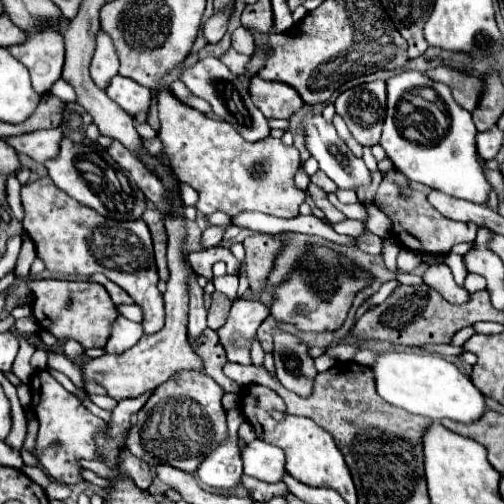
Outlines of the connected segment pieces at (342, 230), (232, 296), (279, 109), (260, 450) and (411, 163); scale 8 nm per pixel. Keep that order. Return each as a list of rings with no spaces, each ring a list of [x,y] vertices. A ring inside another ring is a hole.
[[[324,220],[334,232],[338,234],[346,234],[346,236],[358,236],[358,232],[364,232],[366,226],[362,222],[356,222],[356,220],[346,220],[346,222],[340,222],[340,224],[330,224],[328,220]]]
[[[220,276],[220,278],[214,278],[214,288],[218,292],[222,292],[224,296],[228,296],[230,302],[234,302],[238,298],[238,278],[236,276]]]
[[[260,76],[250,80],[250,96],[266,118],[288,118],[304,104],[292,86],[284,82],[262,80]]]
[[[252,440],[240,450],[244,462],[244,474],[262,482],[280,482],[284,468],[284,454],[278,446],[264,440]]]
[[[402,70],[388,80],[388,110],[378,144],[412,182],[484,204],[490,194],[490,184],[476,158],[476,134],[472,114],[456,106],[448,86],[434,84],[422,72],[412,70]]]

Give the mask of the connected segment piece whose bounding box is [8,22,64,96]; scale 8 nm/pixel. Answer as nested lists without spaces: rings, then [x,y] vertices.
[[[52,22],[28,32],[24,42],[10,46],[8,50],[28,68],[34,92],[44,96],[50,86],[62,78],[64,38]]]

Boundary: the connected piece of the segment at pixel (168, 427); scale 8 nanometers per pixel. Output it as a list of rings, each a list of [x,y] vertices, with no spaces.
[[[180,372],[160,384],[138,412],[138,422],[128,432],[126,448],[150,466],[168,464],[184,472],[194,472],[206,452],[226,436],[226,412],[222,408],[224,390],[204,372]]]

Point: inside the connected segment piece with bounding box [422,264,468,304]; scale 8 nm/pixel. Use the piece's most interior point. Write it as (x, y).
(439, 277)

